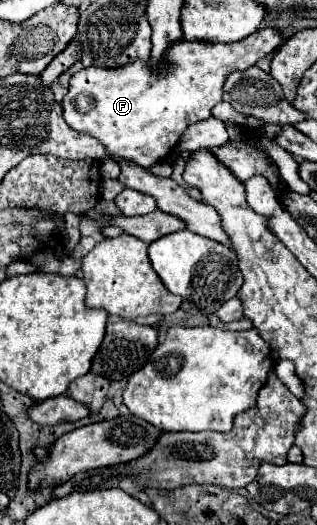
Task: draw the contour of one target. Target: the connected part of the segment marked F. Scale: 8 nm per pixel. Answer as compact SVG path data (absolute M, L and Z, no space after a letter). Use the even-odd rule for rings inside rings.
M263 29L237 43L179 41L165 53L167 69L161 71L141 61L119 69L87 67L69 81L69 91L61 101L63 117L71 129L105 143L111 157L149 167L167 159L189 125L211 117L211 109L221 101L223 83L233 71L249 69L279 45L281 35L275 29Z

